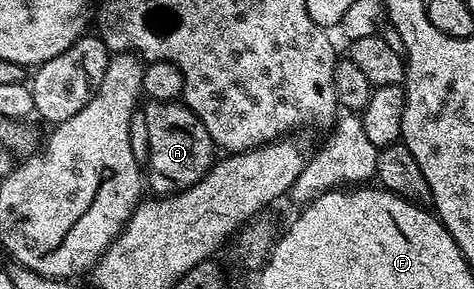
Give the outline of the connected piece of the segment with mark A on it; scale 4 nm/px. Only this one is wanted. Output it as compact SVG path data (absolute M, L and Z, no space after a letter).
M181 100L151 101L144 105L148 123L148 189L154 195L179 193L192 187L203 177L216 160L216 146L208 127Z

